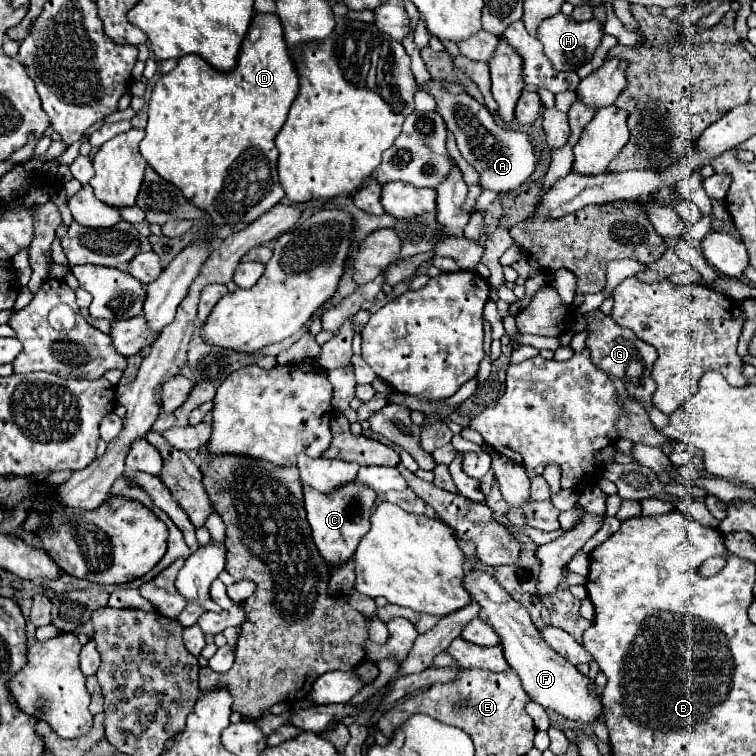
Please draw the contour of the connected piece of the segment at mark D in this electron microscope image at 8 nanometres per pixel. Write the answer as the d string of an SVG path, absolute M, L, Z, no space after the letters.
M267 17L269 21L261 21L261 37L255 43L249 39L243 41L233 71L223 73L205 63L199 55L185 55L171 73L159 77L149 101L149 123L139 143L141 155L163 179L179 187L183 195L191 195L191 201L203 207L217 227L239 221L251 223L283 197L275 171L277 149L273 139L283 127L289 107L299 93L299 75L285 45L279 17Z

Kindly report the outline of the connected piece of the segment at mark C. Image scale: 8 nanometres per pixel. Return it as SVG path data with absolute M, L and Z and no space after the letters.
M351 481L347 487L335 491L335 495L319 495L319 491L311 491L311 487L303 487L303 493L305 493L307 521L313 529L313 541L321 557L331 567L345 565L353 557L361 535L367 533L371 507L375 507L377 503L375 491L369 491L369 487L363 487L363 483Z

